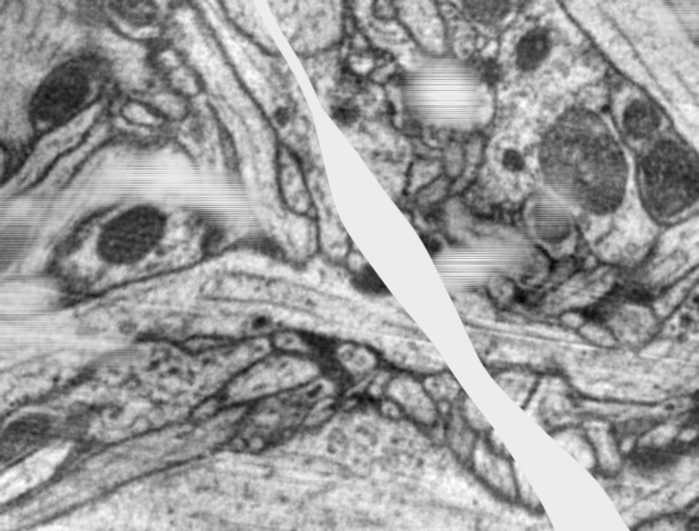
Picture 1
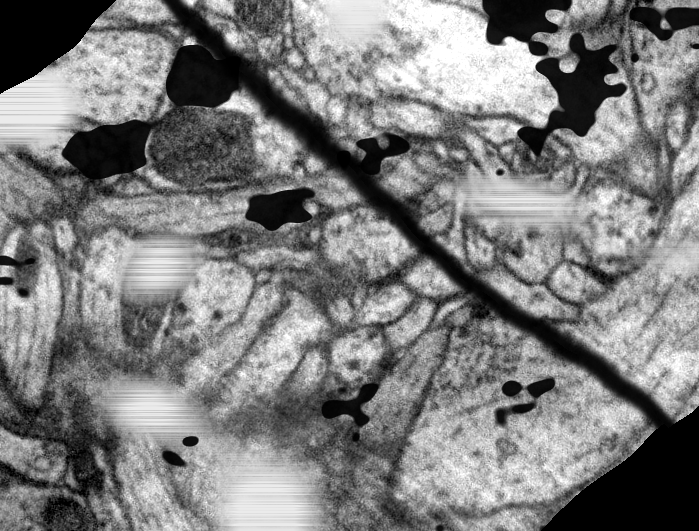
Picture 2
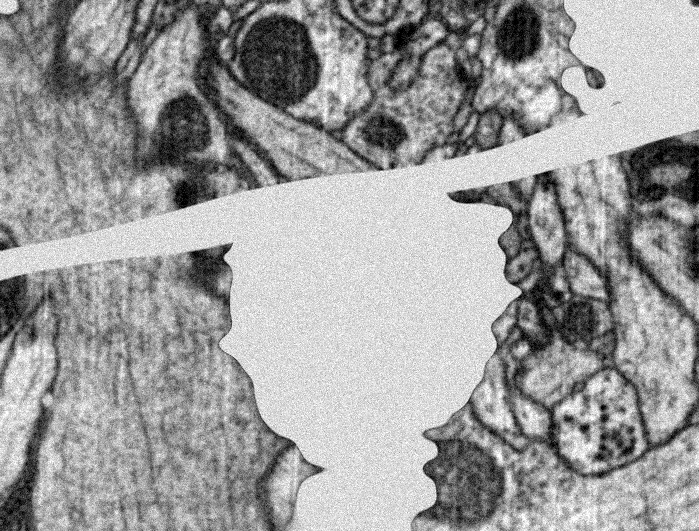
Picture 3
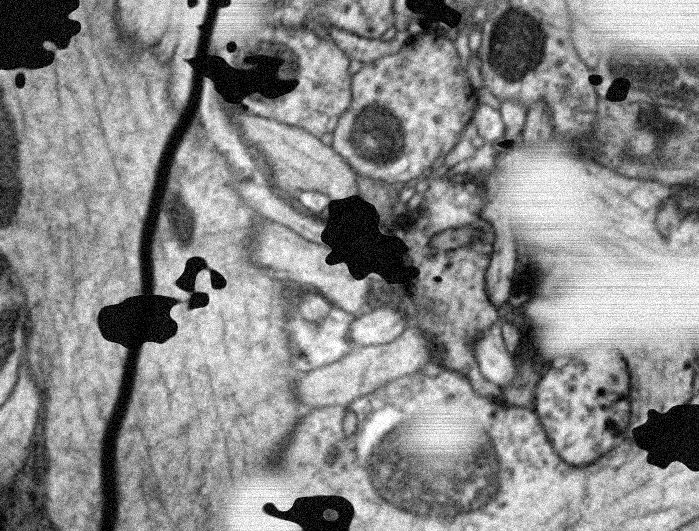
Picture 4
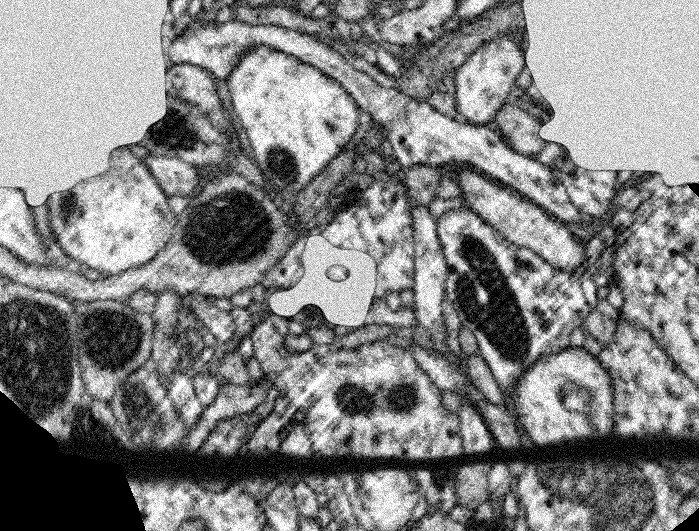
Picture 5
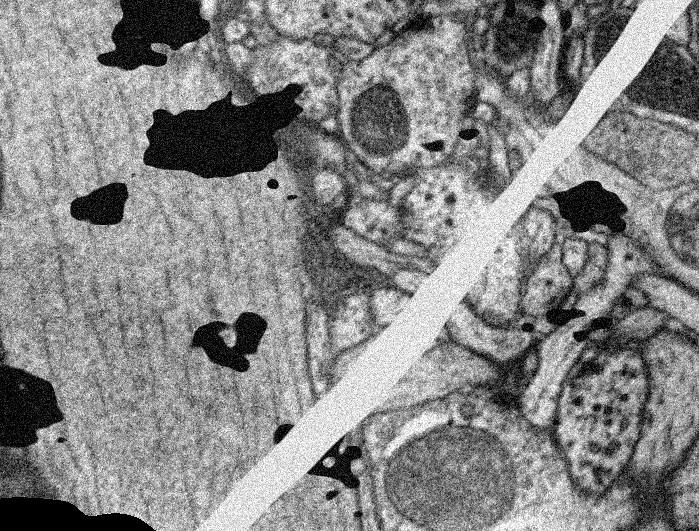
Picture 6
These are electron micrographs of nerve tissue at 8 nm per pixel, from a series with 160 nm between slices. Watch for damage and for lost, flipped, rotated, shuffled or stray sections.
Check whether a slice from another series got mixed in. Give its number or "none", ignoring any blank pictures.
5

